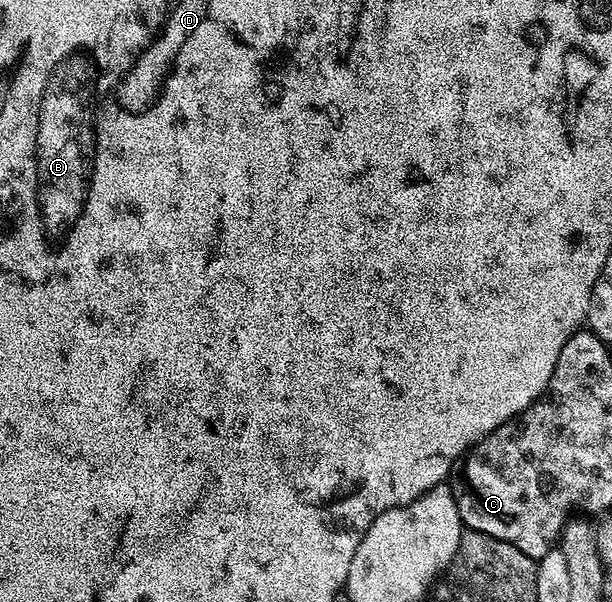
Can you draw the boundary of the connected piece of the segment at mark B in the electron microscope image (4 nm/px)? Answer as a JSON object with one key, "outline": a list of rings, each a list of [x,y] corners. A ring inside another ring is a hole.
{"outline":[[[68,48],[52,68],[48,68],[48,76],[44,76],[44,88],[40,88],[40,100],[36,100],[36,136],[32,136],[32,196],[36,196],[36,220],[40,220],[40,252],[48,252],[48,256],[60,256],[60,252],[68,252],[68,240],[72,240],[72,232],[80,228],[80,220],[84,220],[84,212],[88,212],[88,204],[92,204],[92,188],[96,188],[96,160],[100,160],[100,112],[104,112],[104,96],[100,96],[100,80],[104,80],[104,68],[100,68],[100,60],[96,60],[96,52],[92,48]]]}

